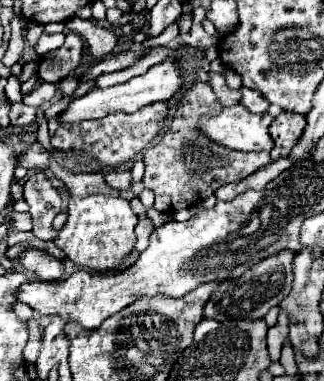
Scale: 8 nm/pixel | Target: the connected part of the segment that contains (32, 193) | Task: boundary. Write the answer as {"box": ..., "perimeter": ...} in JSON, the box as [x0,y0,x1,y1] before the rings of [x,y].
{"box":[24,174,62,240],"perimeter":[[[32,174],[24,184],[24,200],[30,206],[34,220],[34,236],[40,240],[54,240],[58,232],[52,228],[54,216],[62,210],[62,198],[46,178],[46,174]]]}

